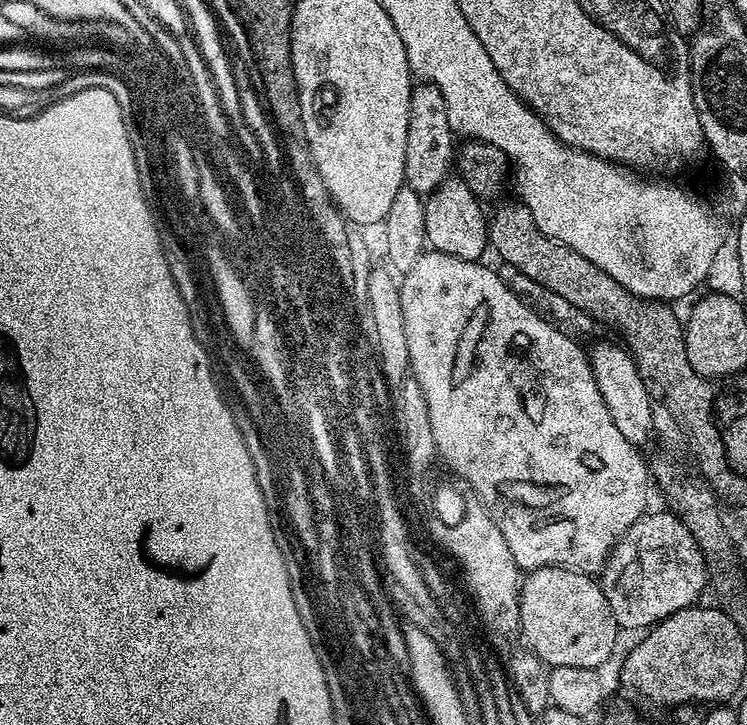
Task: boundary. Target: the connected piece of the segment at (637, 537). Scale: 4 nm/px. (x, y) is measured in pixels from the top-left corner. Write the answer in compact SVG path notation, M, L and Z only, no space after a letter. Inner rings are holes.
M645 511L644 515L634 522L634 526L624 531L625 534L632 536L630 540L632 550L636 548L636 558L634 558L636 562L632 562L632 568L628 570L628 566L624 566L624 562L628 562L630 558L628 552L624 552L624 548L628 548L628 542L623 544L621 540L626 538L620 538L612 548L612 552L616 555L616 572L601 571L598 576L598 578L606 578L608 584L614 584L618 580L624 580L628 572L632 572L632 584L636 584L636 588L607 588L604 592L606 602L610 602L610 610L621 629L647 630L653 624L665 620L670 614L683 608L693 607L699 601L696 599L703 594L704 588L706 592L710 584L708 567L694 534L690 534L690 530L675 511L652 511ZM640 566L642 566L642 576L638 578ZM640 586L642 586L642 594L638 594Z

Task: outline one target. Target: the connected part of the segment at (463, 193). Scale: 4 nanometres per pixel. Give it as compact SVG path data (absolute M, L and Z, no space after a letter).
M456 174L449 175L448 179L443 180L433 192L427 193L424 202L424 217L426 218L424 239L430 245L431 251L450 254L454 258L463 260L479 261L480 255L484 251L487 253L490 248L489 217L480 208L483 208L482 201Z

